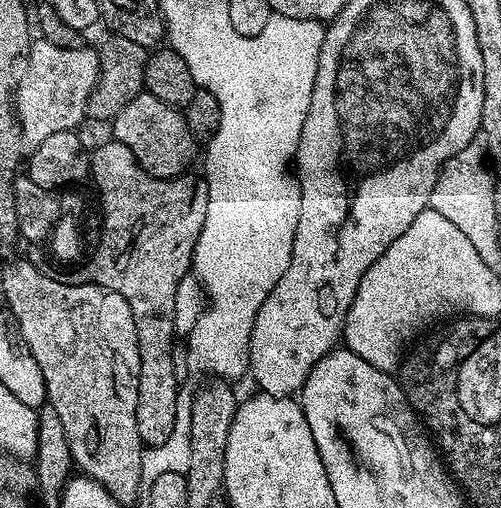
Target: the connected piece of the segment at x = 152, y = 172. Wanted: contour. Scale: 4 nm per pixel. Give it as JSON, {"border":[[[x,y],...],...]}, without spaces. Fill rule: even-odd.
{"border":[[[143,90],[139,95],[132,96],[127,102],[127,106],[123,106],[123,110],[119,110],[119,114],[113,117],[111,127],[113,127],[112,139],[123,142],[123,146],[127,146],[127,150],[131,150],[137,165],[149,176],[158,176],[161,180],[169,180],[172,176],[182,175],[188,169],[185,167],[193,160],[195,137],[193,131],[187,126],[184,115],[172,104],[155,98],[150,92]]]}

